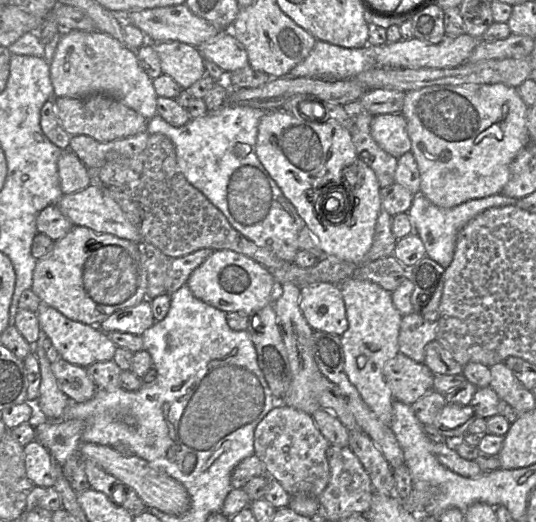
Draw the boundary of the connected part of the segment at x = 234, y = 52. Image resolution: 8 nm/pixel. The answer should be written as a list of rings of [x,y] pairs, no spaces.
[[[220,30],[213,39],[199,46],[198,49],[205,60],[211,60],[224,71],[234,71],[248,65],[246,49],[231,30]]]

